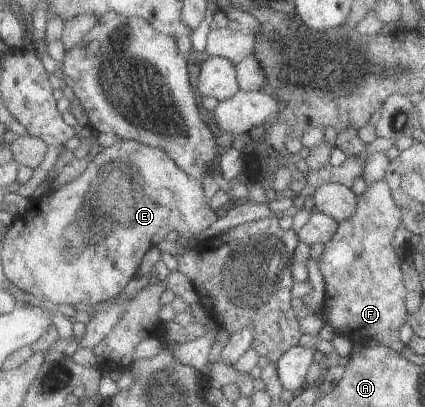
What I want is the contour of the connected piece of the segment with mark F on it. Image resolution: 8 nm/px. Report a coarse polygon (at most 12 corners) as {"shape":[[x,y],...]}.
{"shape":[[366,185],[320,255],[326,323],[402,354],[403,209]]}

